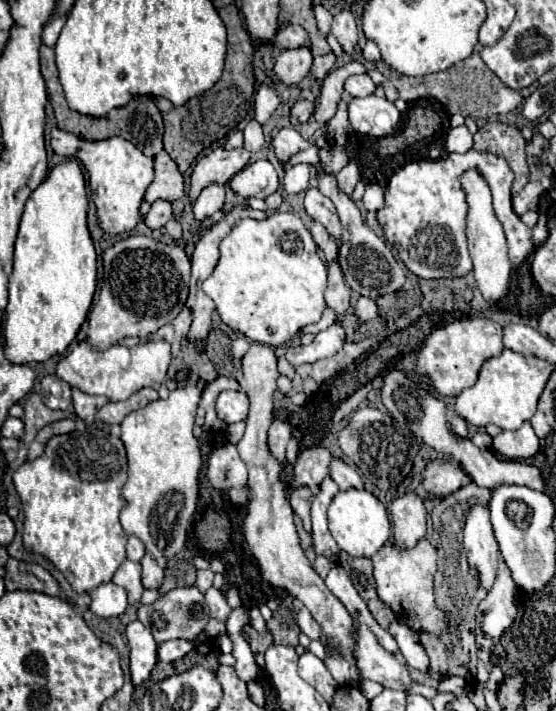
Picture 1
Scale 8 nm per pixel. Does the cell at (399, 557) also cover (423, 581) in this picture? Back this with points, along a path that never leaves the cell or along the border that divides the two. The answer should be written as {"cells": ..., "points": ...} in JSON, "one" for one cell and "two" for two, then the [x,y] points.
{"cells":"one","points":[[408,570]]}

